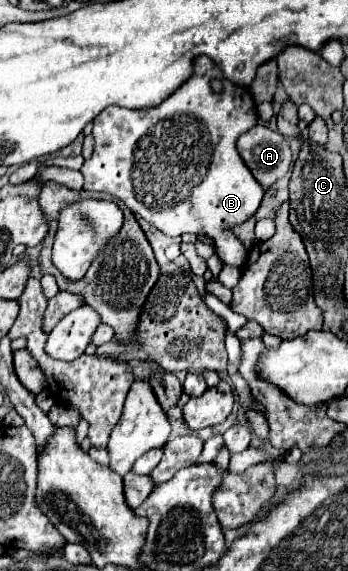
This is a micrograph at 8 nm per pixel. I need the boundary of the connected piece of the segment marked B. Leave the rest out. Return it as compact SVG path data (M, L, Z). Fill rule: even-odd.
M198 55L192 61L192 67L194 71L190 79L184 81L180 89L176 89L160 105L148 109L108 107L94 119L94 153L80 169L84 175L84 189L108 193L124 201L124 205L134 215L140 215L164 235L180 237L182 233L204 233L214 239L216 255L226 265L242 267L248 253L234 237L232 227L242 225L256 213L264 191L240 159L236 151L236 139L258 123L256 103L250 89L228 81L210 57ZM212 79L222 81L220 93L210 87Z

